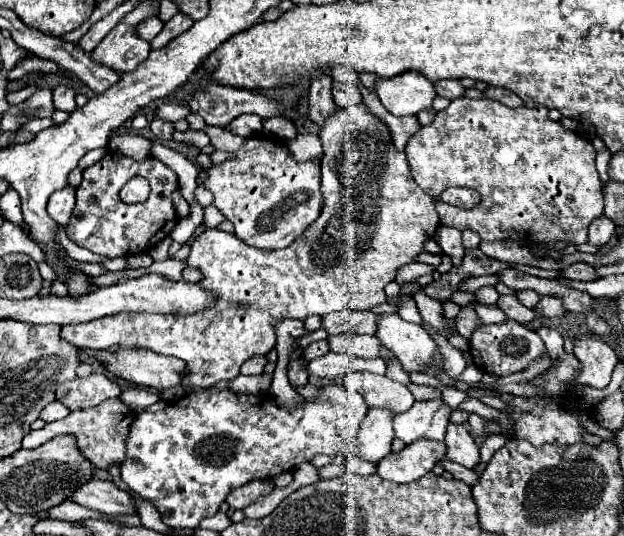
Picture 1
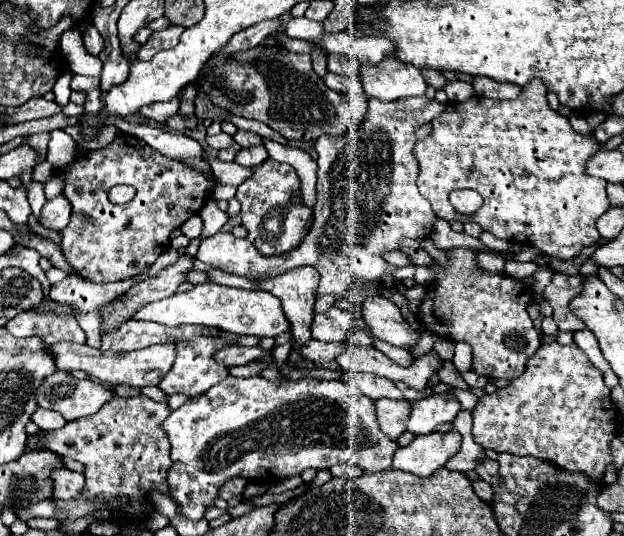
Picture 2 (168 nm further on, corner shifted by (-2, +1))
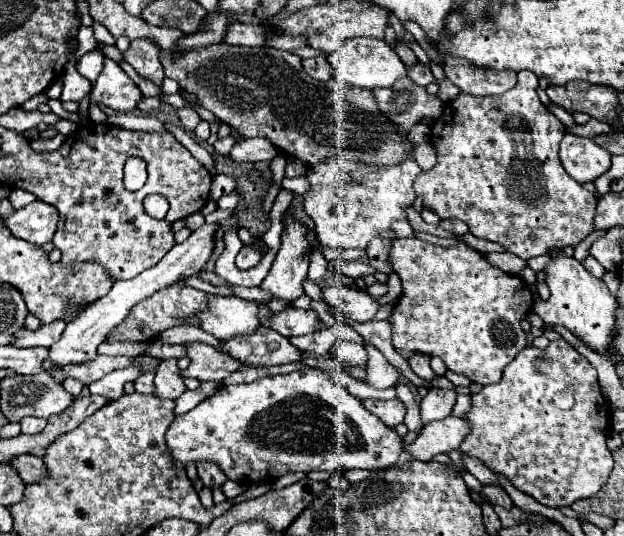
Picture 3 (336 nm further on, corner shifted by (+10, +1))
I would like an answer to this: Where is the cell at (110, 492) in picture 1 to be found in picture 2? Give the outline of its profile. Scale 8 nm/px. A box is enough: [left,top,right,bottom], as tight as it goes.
[52,469,84,499]

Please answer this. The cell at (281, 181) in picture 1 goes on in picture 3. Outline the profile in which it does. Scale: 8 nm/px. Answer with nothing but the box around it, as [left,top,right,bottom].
[236,237,262,269]

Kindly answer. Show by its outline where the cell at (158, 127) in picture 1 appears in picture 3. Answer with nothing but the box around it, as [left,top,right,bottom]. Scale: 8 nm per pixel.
[90,59,142,113]

